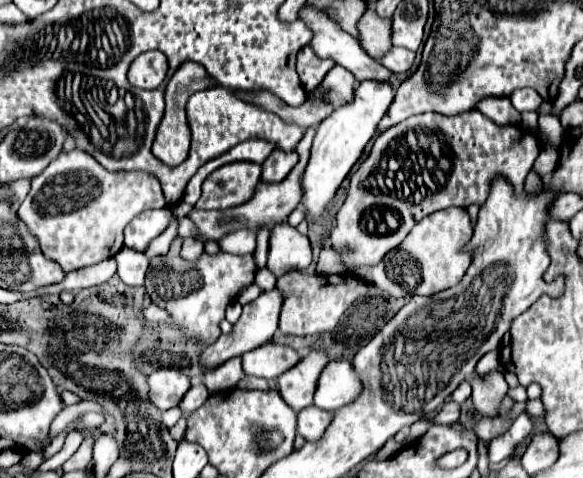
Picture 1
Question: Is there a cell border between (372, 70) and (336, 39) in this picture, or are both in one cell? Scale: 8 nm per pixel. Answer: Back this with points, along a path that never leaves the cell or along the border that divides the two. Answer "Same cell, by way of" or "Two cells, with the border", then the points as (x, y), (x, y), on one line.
Same cell, by way of (354, 58)

